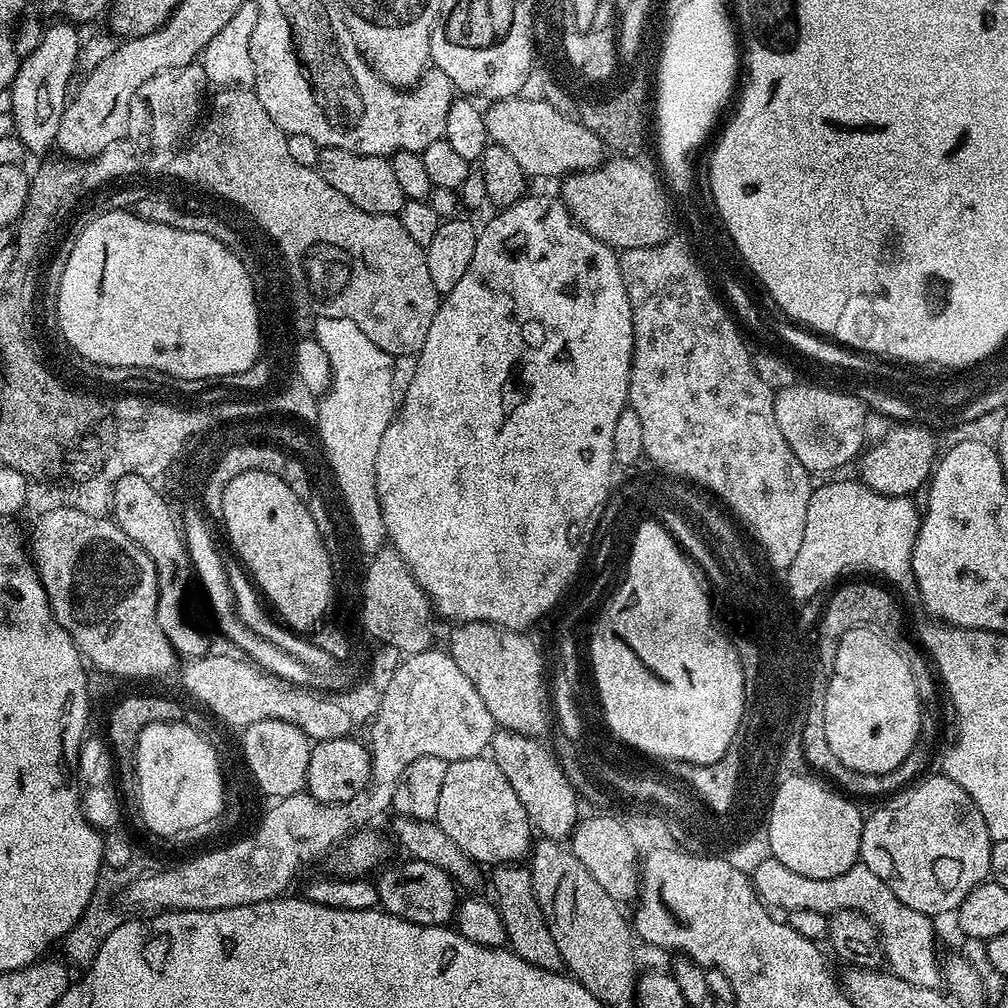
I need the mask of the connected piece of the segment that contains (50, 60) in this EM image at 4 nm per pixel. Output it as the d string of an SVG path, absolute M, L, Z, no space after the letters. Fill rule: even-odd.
M57 19L56 24L52 24L43 29L38 42L38 50L34 50L17 63L16 76L12 80L10 97L12 96L12 108L10 115L15 139L20 139L32 152L53 151L57 137L60 135L58 122L62 122L64 106L70 99L70 87L68 83L72 80L72 75L78 72L79 62L79 30L77 25L63 19Z

